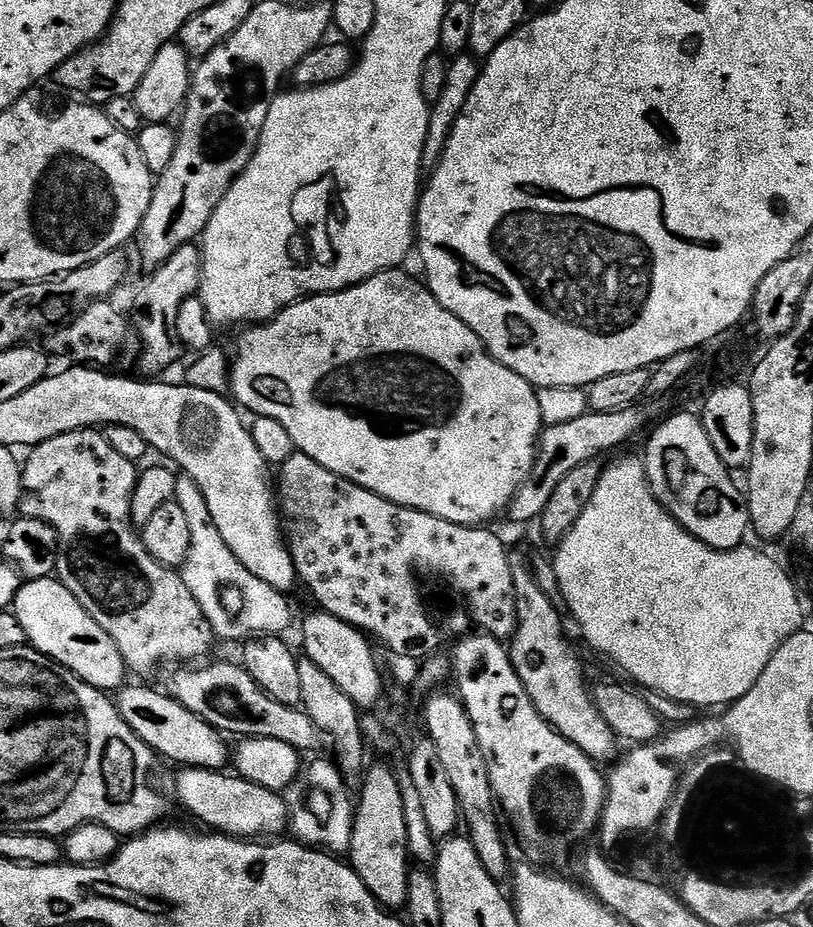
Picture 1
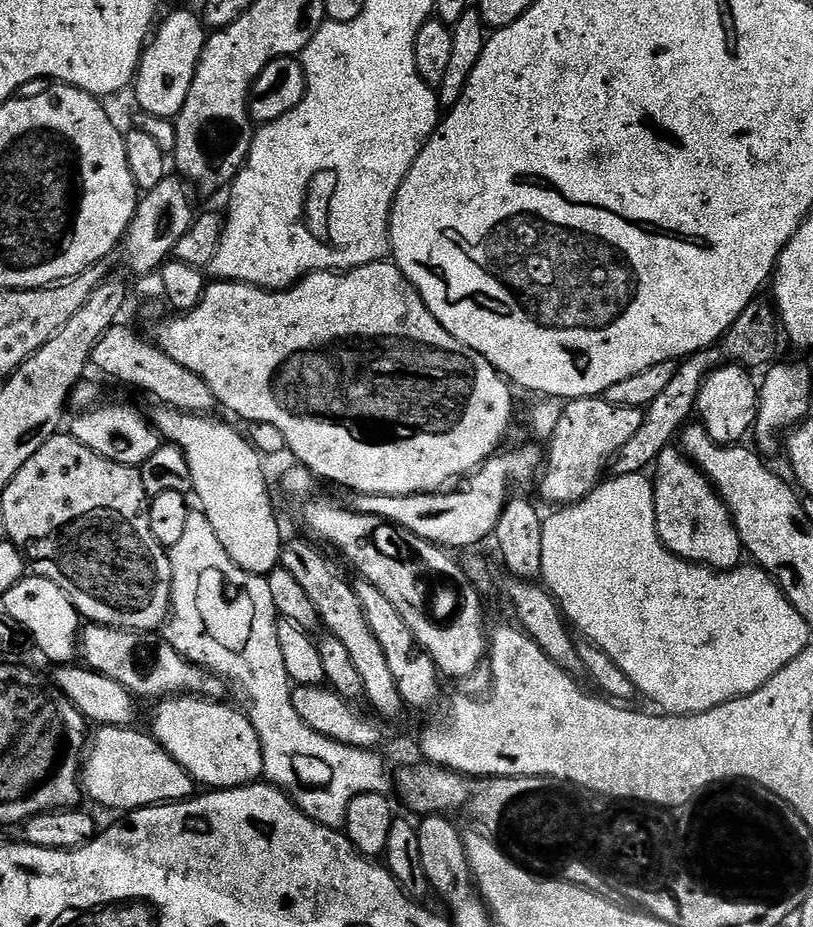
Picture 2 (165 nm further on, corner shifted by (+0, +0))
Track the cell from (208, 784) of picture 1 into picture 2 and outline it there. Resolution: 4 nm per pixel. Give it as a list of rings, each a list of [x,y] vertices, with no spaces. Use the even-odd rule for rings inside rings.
[[[100,726],[91,733],[80,770],[83,795],[104,808],[117,808],[120,814],[134,812],[137,808],[151,808],[153,804],[189,799],[194,792],[192,775],[182,770],[182,766],[178,766],[178,762],[170,758],[147,731],[136,730],[132,726]]]

